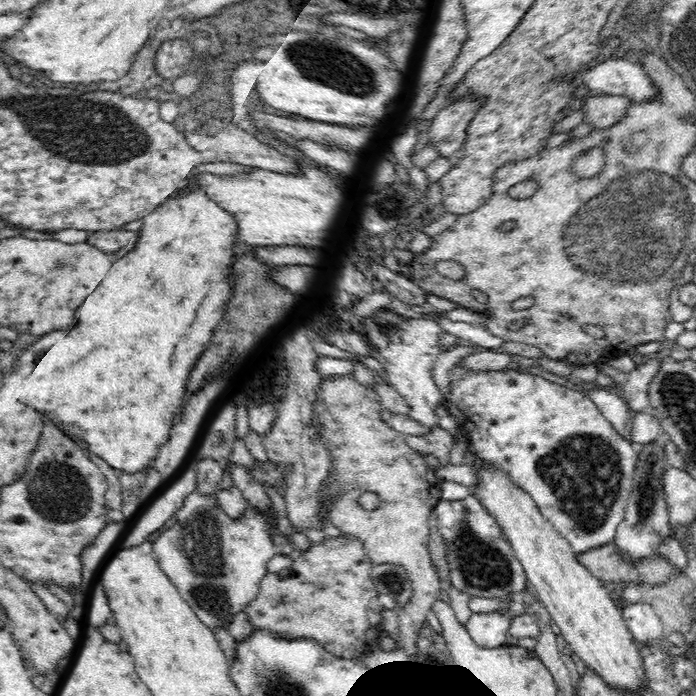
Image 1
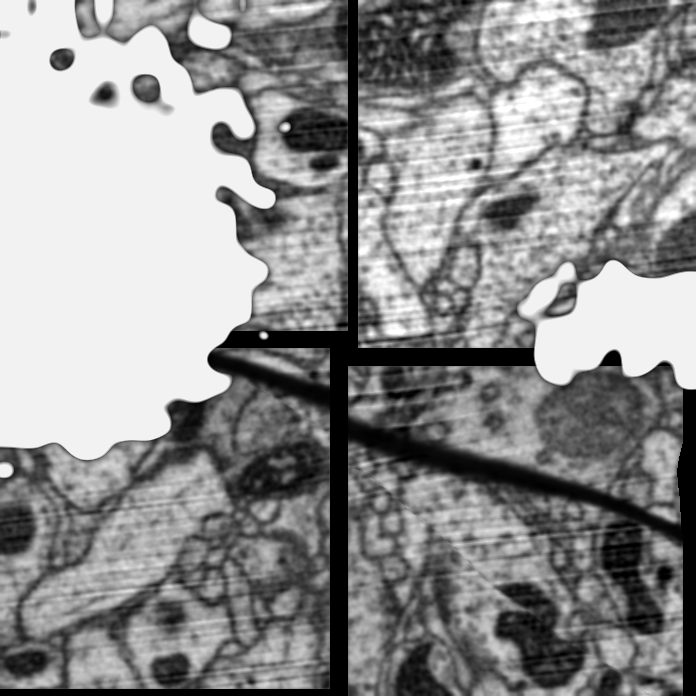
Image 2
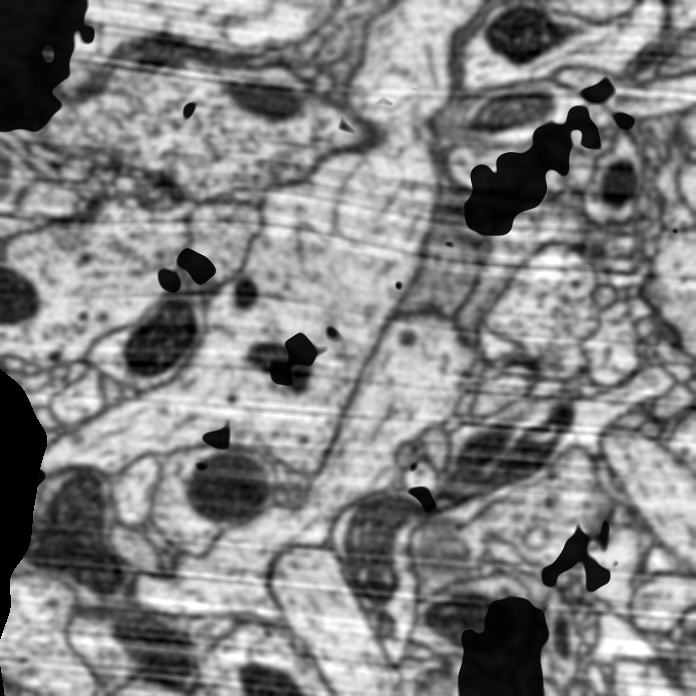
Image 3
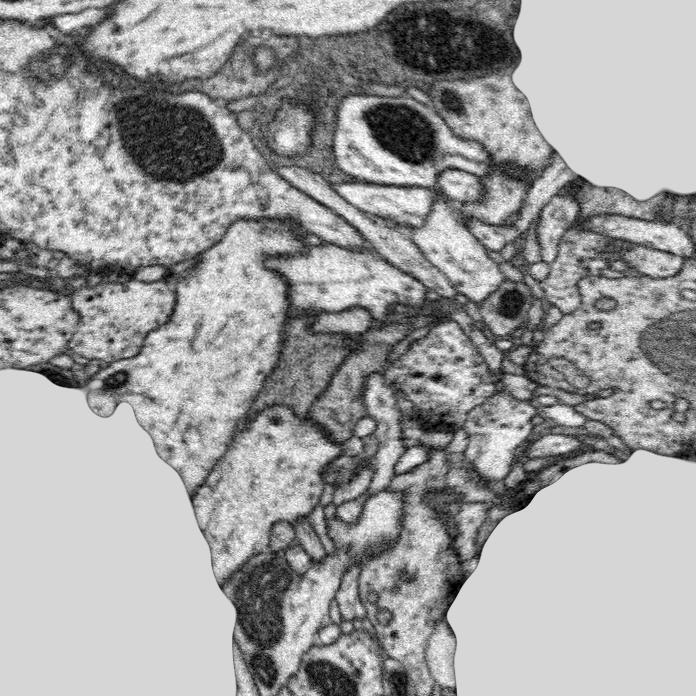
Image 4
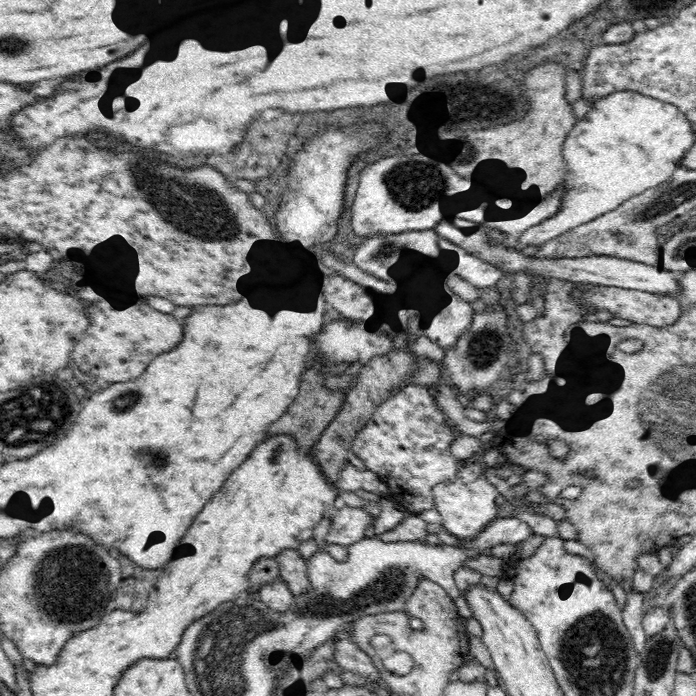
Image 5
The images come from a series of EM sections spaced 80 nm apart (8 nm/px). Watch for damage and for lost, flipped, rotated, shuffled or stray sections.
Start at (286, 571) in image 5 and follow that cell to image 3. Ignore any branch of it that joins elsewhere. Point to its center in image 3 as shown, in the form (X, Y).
(436, 441)

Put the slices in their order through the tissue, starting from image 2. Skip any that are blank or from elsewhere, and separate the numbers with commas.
2, 1, 4, 5, 3

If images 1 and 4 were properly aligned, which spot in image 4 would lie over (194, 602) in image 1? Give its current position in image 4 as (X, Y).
(241, 653)

